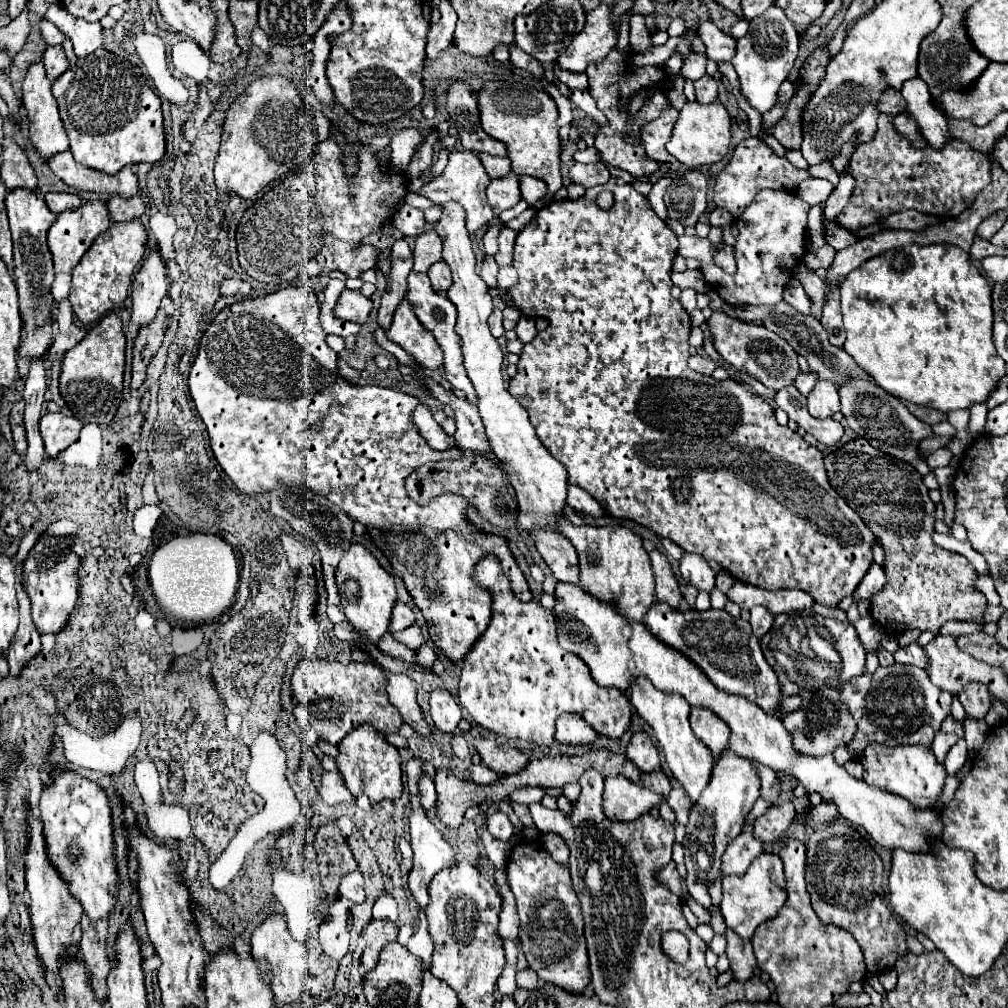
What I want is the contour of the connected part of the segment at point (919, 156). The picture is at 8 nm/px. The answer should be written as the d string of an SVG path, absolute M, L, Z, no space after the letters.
M880 114L874 140L860 144L852 154L848 172L854 176L856 188L844 212L838 216L838 224L850 232L902 210L918 210L922 214L954 218L970 208L976 196L992 180L990 158L970 148L968 142L950 140L942 150L934 150L932 146L918 150L912 148L908 138L894 130L892 118L894 116Z

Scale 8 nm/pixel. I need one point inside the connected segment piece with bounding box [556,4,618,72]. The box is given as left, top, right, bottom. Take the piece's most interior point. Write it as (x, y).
(597, 39)

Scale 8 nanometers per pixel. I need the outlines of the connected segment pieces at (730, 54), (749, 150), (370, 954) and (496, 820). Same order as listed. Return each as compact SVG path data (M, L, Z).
M702 22L698 36L706 44L706 56L714 62L732 62L736 52L736 40L716 28L712 22Z
M746 138L734 148L732 160L718 174L716 186L714 186L714 202L716 202L716 206L728 210L736 218L736 216L742 214L742 210L754 200L754 196L760 190L772 188L772 190L794 192L798 188L798 184L806 178L810 178L808 170L800 170L800 168L792 166L788 162L788 158L776 156L774 150L764 144L762 138Z
M372 920L362 930L362 942L364 942L362 966L366 972L370 972L376 966L382 946L388 942L394 942L396 936L398 936L398 926L390 920Z
M494 812L488 816L488 832L498 838L498 840L504 840L508 842L510 836L514 834L514 826L510 824L508 816L502 814L502 812Z

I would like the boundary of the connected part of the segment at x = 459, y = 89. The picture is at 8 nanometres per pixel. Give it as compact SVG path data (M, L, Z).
M456 82L450 86L446 110L458 128L464 150L476 152L476 154L486 152L494 156L506 156L506 144L502 144L500 140L494 140L482 130L478 102L470 92L468 84Z

